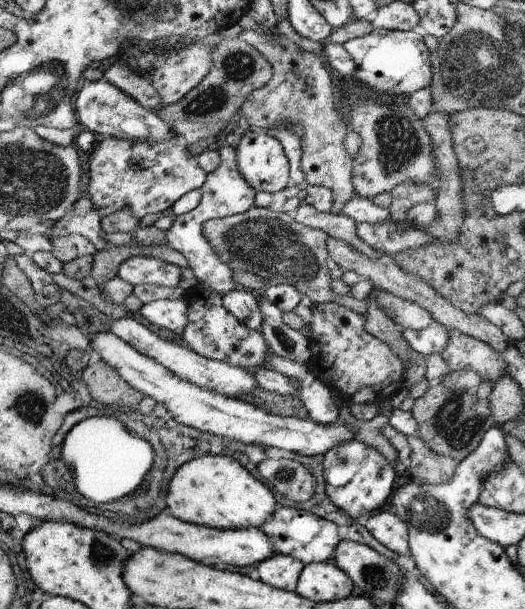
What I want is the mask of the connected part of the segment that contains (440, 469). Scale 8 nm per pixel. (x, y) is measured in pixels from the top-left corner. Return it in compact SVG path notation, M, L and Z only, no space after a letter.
M406 436L411 455L407 462L412 478L431 485L447 485L455 475L459 465L449 456L434 454L418 436Z

